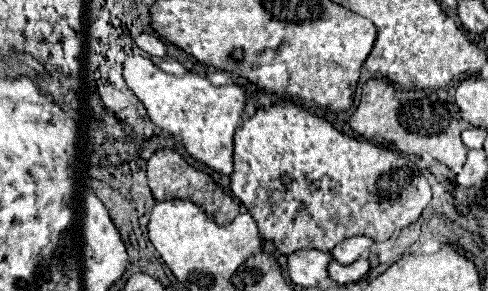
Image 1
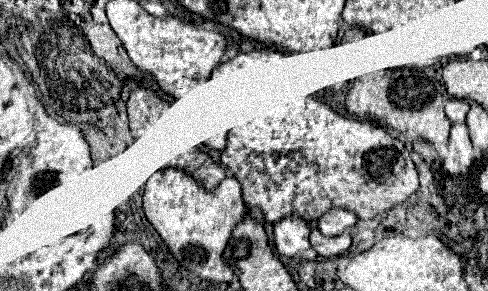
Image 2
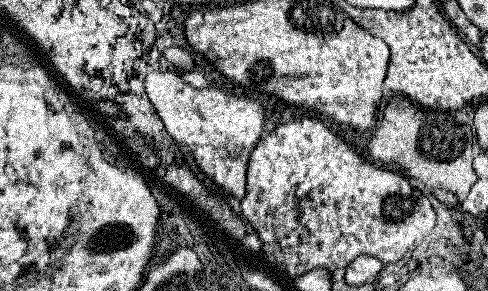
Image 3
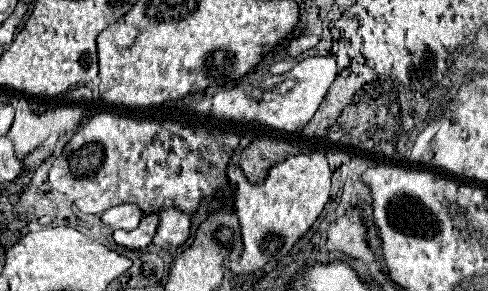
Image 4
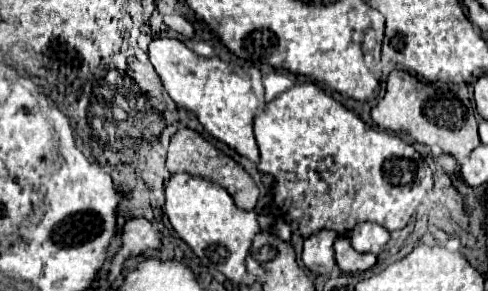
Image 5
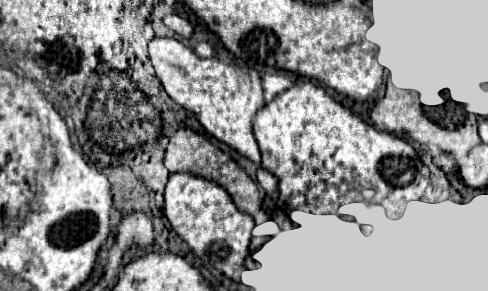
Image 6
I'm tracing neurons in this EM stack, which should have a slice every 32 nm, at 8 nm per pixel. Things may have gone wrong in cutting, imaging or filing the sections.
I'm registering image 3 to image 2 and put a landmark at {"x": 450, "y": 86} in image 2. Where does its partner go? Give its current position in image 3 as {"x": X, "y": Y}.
{"x": 481, "y": 136}

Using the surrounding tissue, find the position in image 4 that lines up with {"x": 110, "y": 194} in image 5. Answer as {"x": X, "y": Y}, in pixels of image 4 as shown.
{"x": 383, "y": 175}

